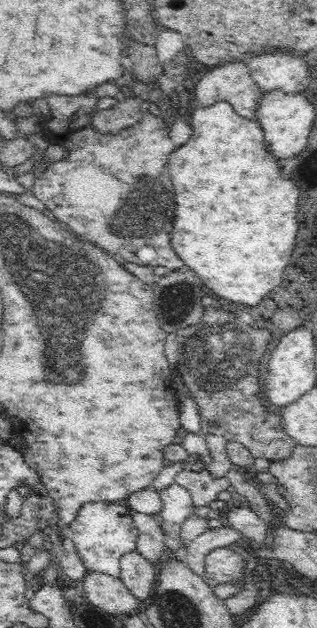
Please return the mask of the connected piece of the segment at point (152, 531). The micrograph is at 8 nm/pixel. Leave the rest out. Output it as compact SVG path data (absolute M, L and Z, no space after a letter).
M131 510L132 520L138 528L136 550L148 562L153 563L166 559L165 535L159 524L149 515Z

